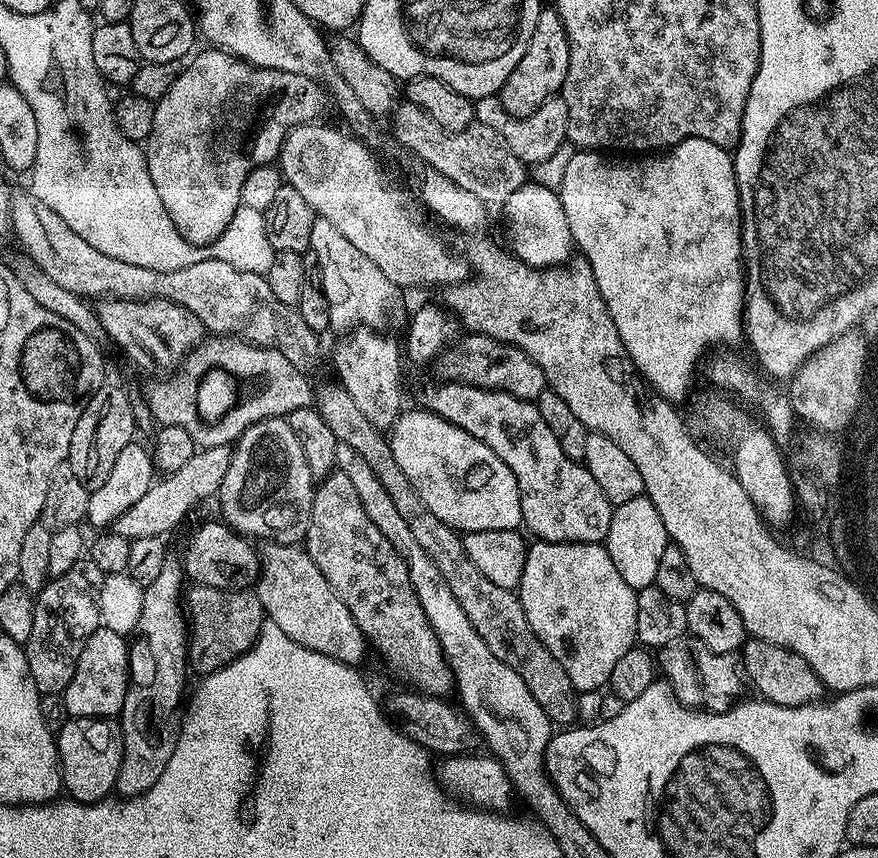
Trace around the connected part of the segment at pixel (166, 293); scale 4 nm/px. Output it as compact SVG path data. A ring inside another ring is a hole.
M13 191L10 202L11 235L21 244L23 255L30 257L58 286L85 298L111 298L113 300L169 300L190 310L209 333L217 336L232 336L263 348L273 348L301 370L316 360L320 352L317 333L302 322L299 311L282 306L270 290L267 275L259 276L230 266L218 258L205 258L185 268L163 272L146 270L146 266L130 266L110 254L94 250L88 242L78 238L74 230L36 199L31 191Z

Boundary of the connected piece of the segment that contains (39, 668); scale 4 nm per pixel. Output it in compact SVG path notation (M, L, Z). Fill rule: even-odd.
M91 558L78 561L66 574L49 579L44 588L35 597L34 627L30 629L28 643L23 645L26 662L30 666L30 674L34 678L34 686L46 696L59 696L70 686L70 678L74 678L74 670L78 666L78 654L82 654L82 646L86 646L86 638L101 627L100 611L98 610L98 594L102 590L105 574L94 566Z

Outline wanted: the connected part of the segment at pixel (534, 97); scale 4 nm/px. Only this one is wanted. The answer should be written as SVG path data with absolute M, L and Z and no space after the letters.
M541 7L538 14L538 22L534 22L534 37L548 36L548 44L533 42L526 46L526 54L518 58L518 66L510 70L510 78L499 90L500 101L506 110L514 118L526 118L542 106L550 97L557 95L563 89L566 82L566 70L570 70L570 42L564 29L564 23L555 7Z

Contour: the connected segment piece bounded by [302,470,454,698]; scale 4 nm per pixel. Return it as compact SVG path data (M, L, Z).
M334 470L315 485L308 515L308 529L302 541L304 551L310 554L314 566L322 570L322 578L330 582L330 590L334 590L334 594L338 594L338 598L346 602L346 610L354 614L354 622L358 622L365 641L380 651L380 656L388 663L389 670L398 679L405 680L409 689L423 692L426 696L447 697L447 692L451 693L454 688L452 667L448 665L438 638L428 624L416 592L412 589L404 558L394 544L392 548L392 542L382 534L382 530L378 530L378 526L374 526L374 522L370 522L358 498L358 492L354 490L354 482L350 482L350 474Z

